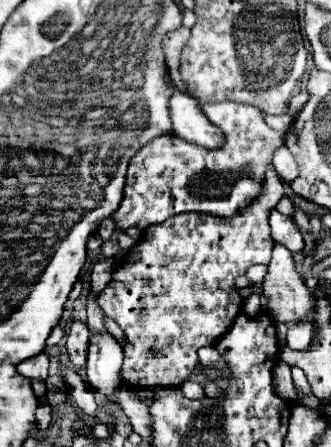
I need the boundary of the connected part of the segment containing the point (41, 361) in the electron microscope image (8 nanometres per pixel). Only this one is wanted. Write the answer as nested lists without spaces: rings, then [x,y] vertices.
[[[38,354],[20,364],[24,366],[22,370],[24,370],[26,378],[42,378],[44,380],[48,376],[48,356],[46,354]]]

